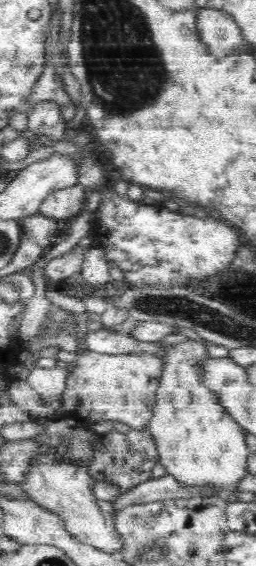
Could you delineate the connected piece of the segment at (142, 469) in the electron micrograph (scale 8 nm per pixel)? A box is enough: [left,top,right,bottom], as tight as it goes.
[87,424,160,492]

